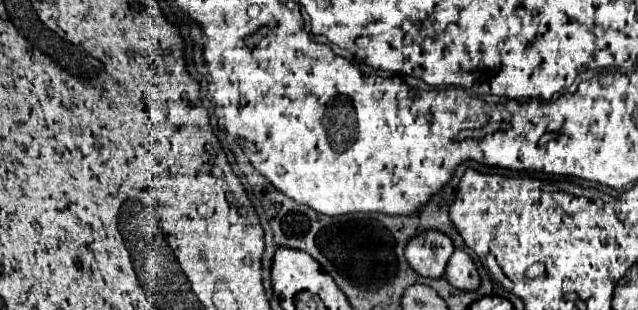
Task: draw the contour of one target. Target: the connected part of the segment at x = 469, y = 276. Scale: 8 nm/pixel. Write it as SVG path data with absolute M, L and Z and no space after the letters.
M456 250L452 254L448 268L446 268L446 280L460 290L462 288L464 290L478 290L478 286L480 286L480 274L476 270L476 264L462 250Z

